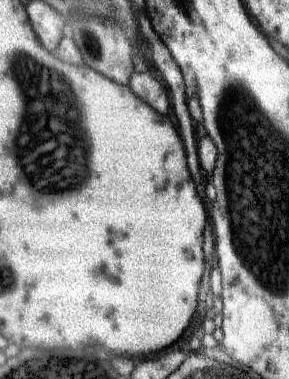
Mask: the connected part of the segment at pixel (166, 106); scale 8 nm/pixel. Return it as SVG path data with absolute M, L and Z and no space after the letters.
M134 71L131 74L131 78L129 78L128 87L135 96L143 98L159 114L165 116L172 109L172 103L170 102L169 92L165 87L165 83L153 78L148 71L144 73Z

